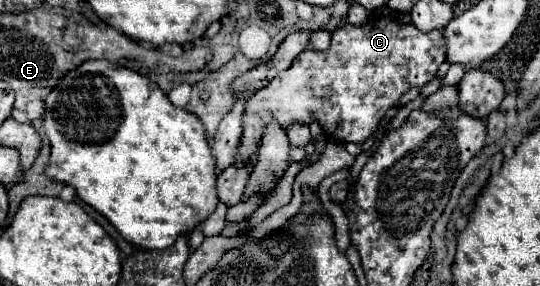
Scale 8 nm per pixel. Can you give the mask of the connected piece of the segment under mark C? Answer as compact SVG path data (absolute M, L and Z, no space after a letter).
M377 17L377 21L369 19L361 27L345 25L331 35L331 47L327 51L303 51L301 57L297 57L297 61L293 61L293 65L287 71L281 71L265 89L259 89L255 95L251 95L251 99L245 103L239 155L245 163L251 163L251 157L257 153L265 127L271 123L271 119L285 131L293 123L311 125L313 121L317 121L333 141L365 143L379 127L387 109L395 107L401 95L409 89L423 87L425 83L429 83L443 61L445 37L441 31L421 33L415 25L405 25L389 17Z

